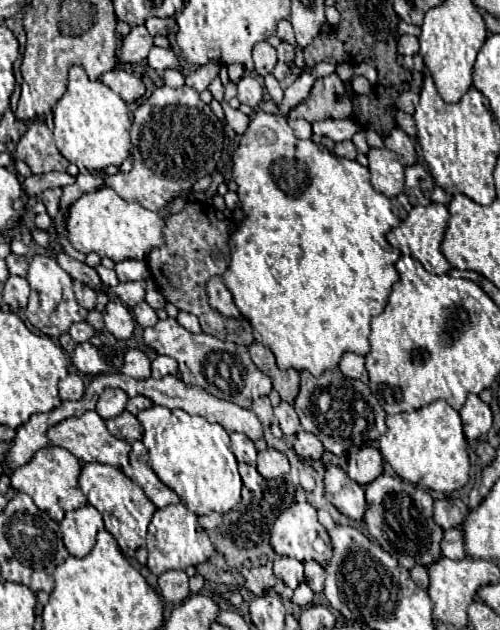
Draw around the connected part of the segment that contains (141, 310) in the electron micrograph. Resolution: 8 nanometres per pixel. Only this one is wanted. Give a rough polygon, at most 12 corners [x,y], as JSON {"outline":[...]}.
{"outline":[[143,300],[133,308],[141,328],[155,326],[157,314]]}

